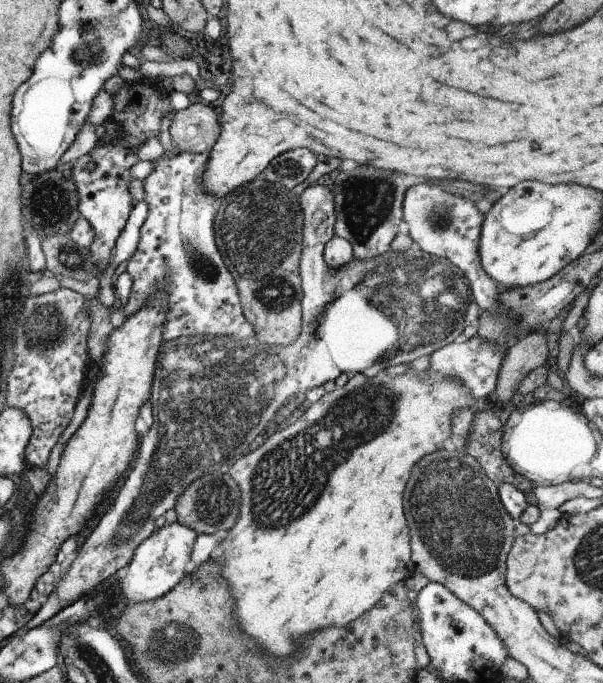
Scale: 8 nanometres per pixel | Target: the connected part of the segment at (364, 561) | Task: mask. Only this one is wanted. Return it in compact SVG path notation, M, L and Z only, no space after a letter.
M425 368L423 372L406 370L399 375L389 375L383 370L376 372L375 376L366 377L356 373L340 387L335 387L331 392L324 393L317 402L306 404L305 410L295 422L281 430L270 429L270 434L265 437L263 444L255 448L253 452L241 456L239 460L227 460L228 473L237 483L240 490L239 514L235 524L227 532L227 536L217 544L214 555L210 559L218 557L223 560L221 564L221 576L229 586L229 594L233 596L235 608L233 616L237 620L237 628L251 636L265 654L269 656L289 656L293 652L295 642L311 632L317 632L321 628L329 626L341 626L349 624L359 618L361 614L369 610L377 601L397 582L405 581L412 572L410 568L410 538L407 534L407 524L401 510L401 492L403 484L409 476L411 464L415 464L421 456L437 452L443 449L443 441L451 434L451 416L459 410L475 411L481 405L475 400L459 380L445 378L431 368Z

